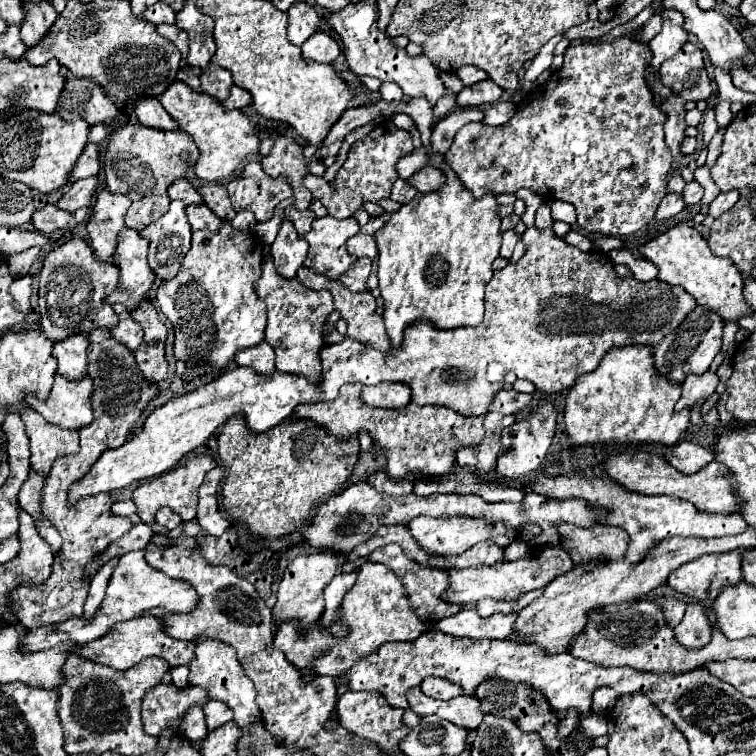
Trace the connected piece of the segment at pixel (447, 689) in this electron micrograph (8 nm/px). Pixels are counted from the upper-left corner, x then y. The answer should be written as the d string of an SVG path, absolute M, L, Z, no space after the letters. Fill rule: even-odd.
M428 676L422 684L420 684L422 692L430 698L436 698L436 700L450 700L450 698L456 698L462 694L460 686L458 684L452 684L448 680L440 680L440 678L432 678Z

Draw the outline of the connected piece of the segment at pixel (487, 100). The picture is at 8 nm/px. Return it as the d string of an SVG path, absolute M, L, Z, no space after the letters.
M490 78L476 82L472 86L464 86L462 92L456 96L456 104L462 108L480 108L480 106L490 106L500 100L502 88L496 86Z

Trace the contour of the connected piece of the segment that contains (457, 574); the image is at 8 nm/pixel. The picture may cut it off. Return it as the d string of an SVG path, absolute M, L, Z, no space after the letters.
M546 548L536 554L526 554L522 560L516 560L516 562L506 562L506 564L496 562L492 566L452 570L450 572L450 588L448 588L448 592L444 592L444 600L454 602L454 604L470 604L470 602L480 602L488 596L492 600L510 602L510 600L518 600L518 596L522 596L530 590L544 588L558 574L566 574L572 568L574 568L574 562L570 560L566 550Z

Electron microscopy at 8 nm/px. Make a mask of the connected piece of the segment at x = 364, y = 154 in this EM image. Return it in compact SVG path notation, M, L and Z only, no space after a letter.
M384 120L368 134L368 138L362 138L356 144L358 150L348 154L346 162L338 170L336 180L326 182L324 176L314 176L314 174L306 174L302 178L304 186L312 192L314 200L322 202L328 214L334 218L350 218L354 216L354 212L362 210L366 202L378 202L382 198L390 198L392 184L398 180L396 162L414 150L410 132L396 128L392 120Z

